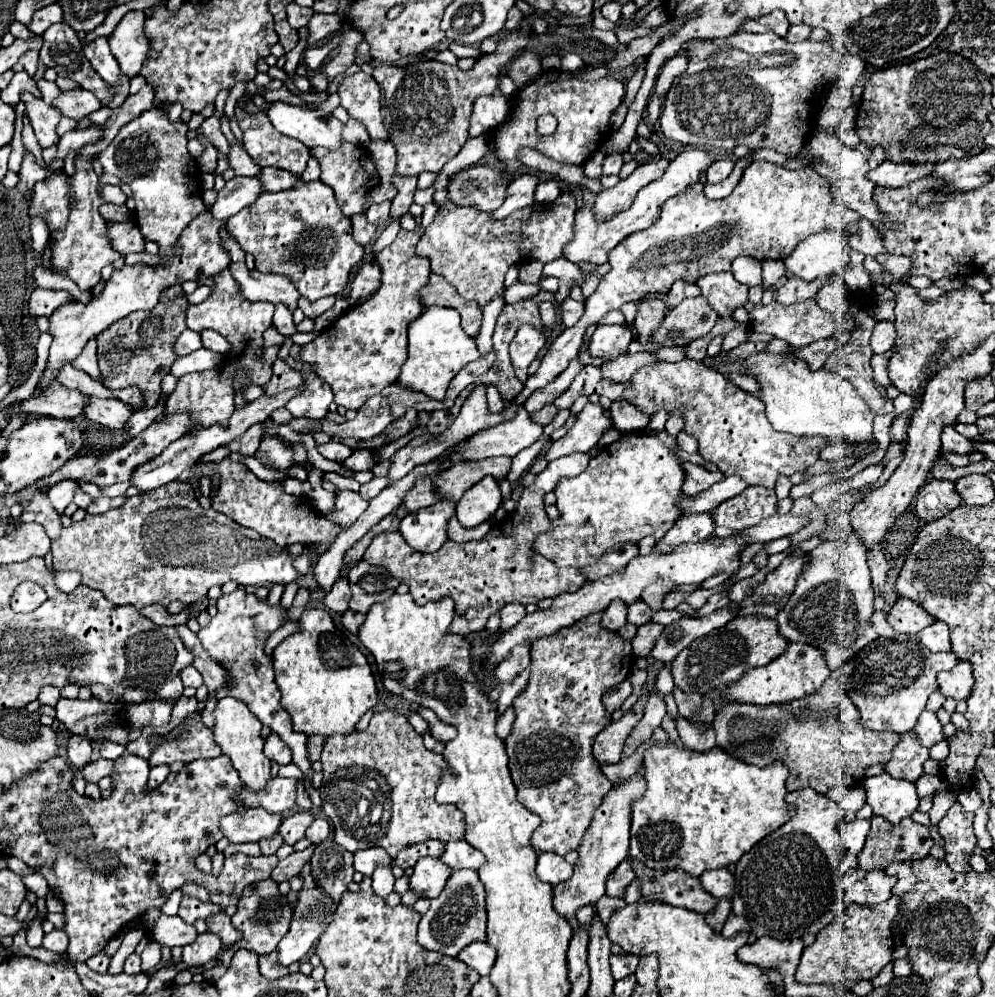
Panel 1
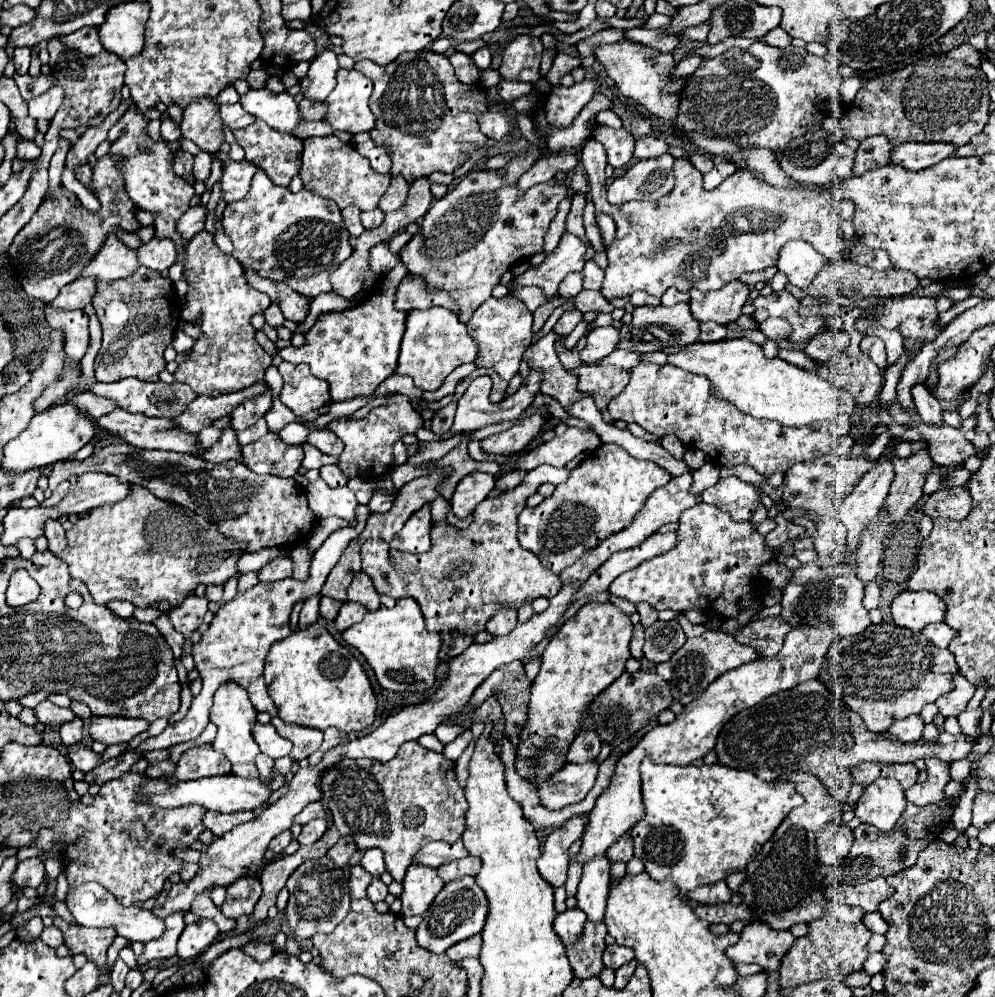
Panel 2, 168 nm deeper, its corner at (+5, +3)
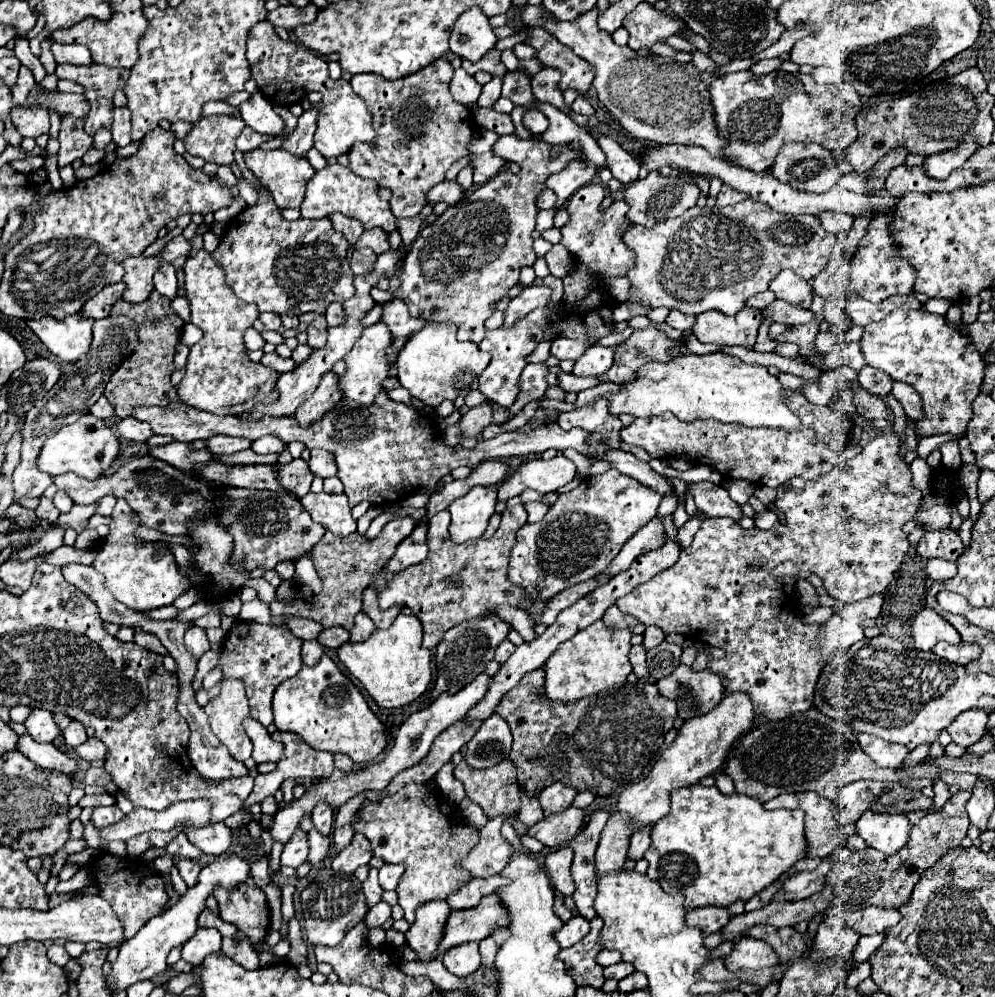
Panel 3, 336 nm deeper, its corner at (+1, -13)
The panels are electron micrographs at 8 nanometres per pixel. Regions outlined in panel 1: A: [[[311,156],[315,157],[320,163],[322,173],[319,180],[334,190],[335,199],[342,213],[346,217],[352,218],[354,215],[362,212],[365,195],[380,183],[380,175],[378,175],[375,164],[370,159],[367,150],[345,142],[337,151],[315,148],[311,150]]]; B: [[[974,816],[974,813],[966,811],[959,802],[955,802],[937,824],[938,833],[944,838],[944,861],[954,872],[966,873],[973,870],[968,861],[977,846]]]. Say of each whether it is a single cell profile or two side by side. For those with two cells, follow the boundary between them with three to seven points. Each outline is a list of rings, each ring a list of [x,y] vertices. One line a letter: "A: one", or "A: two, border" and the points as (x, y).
A: one
B: one

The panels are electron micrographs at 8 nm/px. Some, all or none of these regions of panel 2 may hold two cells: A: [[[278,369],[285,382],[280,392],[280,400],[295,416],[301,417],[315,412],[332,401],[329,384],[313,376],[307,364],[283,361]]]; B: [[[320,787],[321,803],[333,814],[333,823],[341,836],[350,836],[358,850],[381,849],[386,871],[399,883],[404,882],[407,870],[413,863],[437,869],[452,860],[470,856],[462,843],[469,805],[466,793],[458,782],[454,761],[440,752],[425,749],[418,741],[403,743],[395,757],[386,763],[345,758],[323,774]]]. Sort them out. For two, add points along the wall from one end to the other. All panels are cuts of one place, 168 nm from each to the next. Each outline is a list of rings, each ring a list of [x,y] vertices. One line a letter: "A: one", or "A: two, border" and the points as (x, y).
A: one
B: two, border (461, 839), (459, 838), (451, 842), (445, 840), (429, 841), (415, 855), (416, 862)

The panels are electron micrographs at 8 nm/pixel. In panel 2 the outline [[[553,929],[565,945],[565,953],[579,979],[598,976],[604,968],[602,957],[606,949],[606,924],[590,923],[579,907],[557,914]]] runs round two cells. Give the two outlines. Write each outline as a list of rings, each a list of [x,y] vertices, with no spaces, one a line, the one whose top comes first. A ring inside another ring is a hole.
[[[579,907],[566,909],[564,912],[557,914],[553,922],[553,929],[564,945],[576,943],[580,939],[581,933],[584,932],[586,924],[586,914]]]
[[[587,920],[580,939],[576,943],[565,945],[565,953],[573,968],[574,977],[584,979],[598,976],[604,968],[602,957],[606,949],[607,934],[606,924],[590,923]]]

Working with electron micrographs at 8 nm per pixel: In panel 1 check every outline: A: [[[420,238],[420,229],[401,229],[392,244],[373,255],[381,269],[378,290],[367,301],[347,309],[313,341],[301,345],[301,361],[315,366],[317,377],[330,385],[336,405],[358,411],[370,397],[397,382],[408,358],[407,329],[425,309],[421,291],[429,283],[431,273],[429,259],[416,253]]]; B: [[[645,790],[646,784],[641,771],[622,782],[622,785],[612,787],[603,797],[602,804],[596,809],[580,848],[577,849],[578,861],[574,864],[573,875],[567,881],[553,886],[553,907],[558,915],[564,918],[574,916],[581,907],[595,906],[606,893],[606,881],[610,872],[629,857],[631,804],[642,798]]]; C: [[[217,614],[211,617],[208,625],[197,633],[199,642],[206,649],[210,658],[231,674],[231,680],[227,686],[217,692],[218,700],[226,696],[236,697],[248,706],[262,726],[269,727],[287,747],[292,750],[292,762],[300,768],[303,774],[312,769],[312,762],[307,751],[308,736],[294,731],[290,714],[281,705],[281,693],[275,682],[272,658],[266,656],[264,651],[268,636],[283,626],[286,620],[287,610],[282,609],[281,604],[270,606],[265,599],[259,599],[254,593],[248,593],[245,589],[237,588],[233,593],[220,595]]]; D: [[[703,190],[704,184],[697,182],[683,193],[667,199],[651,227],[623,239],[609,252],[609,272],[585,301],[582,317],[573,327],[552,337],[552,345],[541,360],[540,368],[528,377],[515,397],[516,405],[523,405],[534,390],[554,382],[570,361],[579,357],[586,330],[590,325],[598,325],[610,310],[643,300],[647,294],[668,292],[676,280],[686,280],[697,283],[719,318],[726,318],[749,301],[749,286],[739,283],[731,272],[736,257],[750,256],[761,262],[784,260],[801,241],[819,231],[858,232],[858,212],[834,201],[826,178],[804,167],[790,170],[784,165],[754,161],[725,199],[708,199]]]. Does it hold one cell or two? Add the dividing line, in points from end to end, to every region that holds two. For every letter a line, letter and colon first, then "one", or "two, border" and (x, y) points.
A: one
B: one
C: one
D: two, border (730, 271), (710, 272), (704, 274), (697, 282)

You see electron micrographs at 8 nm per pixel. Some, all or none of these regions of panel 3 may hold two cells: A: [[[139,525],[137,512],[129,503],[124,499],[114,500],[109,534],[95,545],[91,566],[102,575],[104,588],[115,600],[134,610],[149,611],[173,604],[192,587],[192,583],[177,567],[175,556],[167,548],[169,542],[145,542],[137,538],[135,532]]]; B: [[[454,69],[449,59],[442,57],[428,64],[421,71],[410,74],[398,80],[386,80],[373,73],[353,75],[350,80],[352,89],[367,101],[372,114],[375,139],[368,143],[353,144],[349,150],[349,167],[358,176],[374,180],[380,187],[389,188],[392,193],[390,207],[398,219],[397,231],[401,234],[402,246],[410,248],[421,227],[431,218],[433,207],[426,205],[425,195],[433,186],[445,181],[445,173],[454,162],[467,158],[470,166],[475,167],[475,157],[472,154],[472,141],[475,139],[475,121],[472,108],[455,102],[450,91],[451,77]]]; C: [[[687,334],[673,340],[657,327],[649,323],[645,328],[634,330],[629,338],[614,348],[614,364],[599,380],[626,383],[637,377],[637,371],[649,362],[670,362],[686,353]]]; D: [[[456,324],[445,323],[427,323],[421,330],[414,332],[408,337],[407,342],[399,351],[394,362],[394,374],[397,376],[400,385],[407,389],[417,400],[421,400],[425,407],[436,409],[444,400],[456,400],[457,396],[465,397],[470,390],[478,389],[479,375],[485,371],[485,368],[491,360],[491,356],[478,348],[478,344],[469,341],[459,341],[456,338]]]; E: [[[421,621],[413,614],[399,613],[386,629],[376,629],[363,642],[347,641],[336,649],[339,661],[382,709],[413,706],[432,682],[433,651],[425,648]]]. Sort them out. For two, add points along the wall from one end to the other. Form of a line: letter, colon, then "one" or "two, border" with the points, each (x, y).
A: one
B: two, border (426, 206), (415, 216), (399, 220)
C: one
D: one
E: one

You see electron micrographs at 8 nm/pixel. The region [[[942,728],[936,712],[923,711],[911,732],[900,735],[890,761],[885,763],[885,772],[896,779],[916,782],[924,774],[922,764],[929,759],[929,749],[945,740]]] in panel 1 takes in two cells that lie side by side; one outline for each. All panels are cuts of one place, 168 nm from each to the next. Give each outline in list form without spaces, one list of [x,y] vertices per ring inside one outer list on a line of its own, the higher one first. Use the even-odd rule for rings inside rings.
[[[925,710],[921,713],[914,728],[911,728],[911,732],[918,735],[919,743],[922,743],[929,750],[936,743],[945,740],[942,728],[943,725],[936,717],[936,712]]]
[[[913,732],[900,735],[893,747],[890,761],[885,763],[885,772],[896,779],[916,782],[924,774],[922,764],[929,759],[929,750],[919,743]]]

